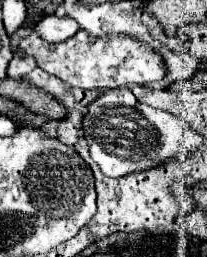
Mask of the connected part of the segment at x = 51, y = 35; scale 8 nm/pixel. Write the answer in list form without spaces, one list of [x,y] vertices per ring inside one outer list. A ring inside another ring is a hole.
[[[46,16],[32,30],[46,42],[64,42],[78,32],[78,24],[72,18]]]

